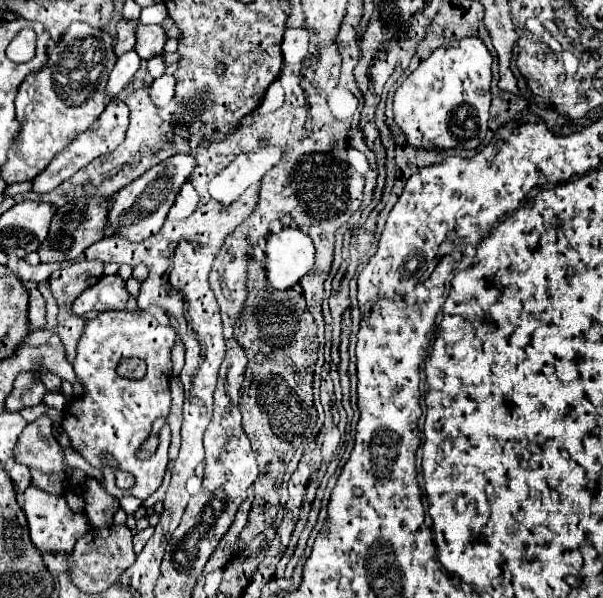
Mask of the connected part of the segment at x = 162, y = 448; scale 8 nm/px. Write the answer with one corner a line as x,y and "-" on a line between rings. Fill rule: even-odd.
104,311
96,319
86,323
86,331
78,343
78,355
74,361
74,371
78,381
86,387
86,397
72,401
64,413
64,431
68,433
74,451
78,451
90,465
102,471
102,487
114,495
134,495
138,499
150,497
164,479
164,469
168,465
168,445
170,427
160,429
158,451
148,461
138,461
136,451
148,439
152,425
160,417
170,413
170,349
176,341
176,331
160,325
148,311
-
124,357
140,357
146,361
148,371
142,379
124,379
116,375
116,367
-
148,421
150,423
142,423
-
102,453
114,455
122,471
136,477
132,489
118,489
114,469
102,461

